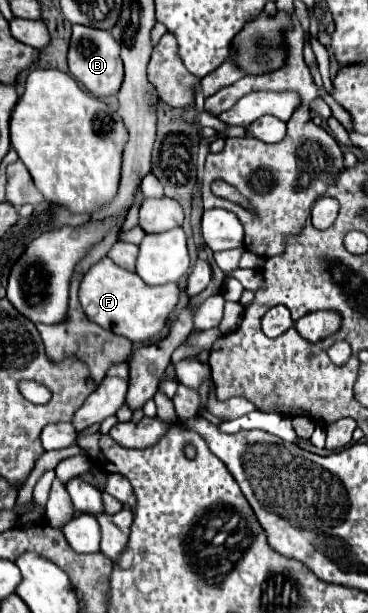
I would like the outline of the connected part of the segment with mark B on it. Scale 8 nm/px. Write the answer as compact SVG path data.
M72 25L72 39L68 49L68 69L72 77L82 83L92 95L108 97L116 93L124 79L124 67L120 59L120 45L112 39L110 31L100 31L86 25Z

